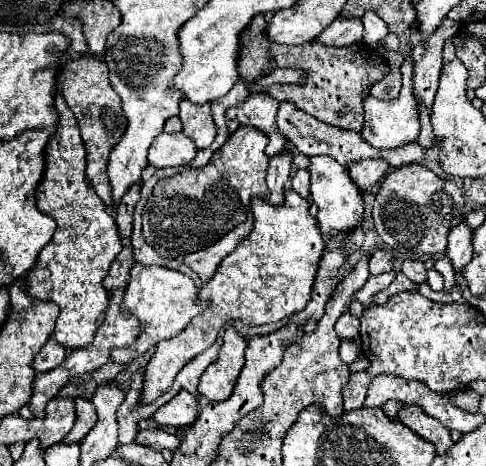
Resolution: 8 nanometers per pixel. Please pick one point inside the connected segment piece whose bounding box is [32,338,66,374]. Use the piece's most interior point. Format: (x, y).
(52, 354)

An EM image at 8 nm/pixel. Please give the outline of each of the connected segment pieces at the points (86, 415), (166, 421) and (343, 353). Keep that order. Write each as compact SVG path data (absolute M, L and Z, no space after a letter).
M74 398L74 404L76 404L76 422L74 422L74 428L70 430L70 434L64 438L66 444L80 442L92 430L94 422L96 422L96 410L90 400Z
M180 390L170 402L166 402L162 408L158 408L152 418L164 426L184 428L184 426L190 426L196 420L196 416L198 416L196 398L190 392Z
M342 340L342 344L340 344L340 358L342 358L342 362L354 362L356 358L358 358L358 354L360 354L360 350L358 350L358 346L350 340Z

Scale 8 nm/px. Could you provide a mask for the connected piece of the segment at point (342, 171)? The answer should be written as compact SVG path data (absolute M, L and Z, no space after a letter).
M312 156L310 158L310 198L318 206L318 224L322 230L322 236L336 236L342 230L350 230L362 222L364 202L354 186L354 182L348 176L348 170L326 156Z

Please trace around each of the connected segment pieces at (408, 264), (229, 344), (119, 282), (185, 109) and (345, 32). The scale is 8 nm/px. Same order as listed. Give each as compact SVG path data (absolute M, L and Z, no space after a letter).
M404 260L402 272L404 272L414 284L426 282L426 268L424 268L424 262L422 262L422 260Z
M234 326L226 328L224 344L222 344L218 360L210 364L200 378L198 392L202 396L214 402L220 402L232 394L238 374L242 372L242 366L244 366L246 342L248 340Z
M122 250L122 252L114 258L114 262L112 262L112 266L110 266L110 270L108 270L108 274L106 274L104 282L102 282L104 288L106 288L108 292L112 292L112 290L116 290L116 288L124 288L126 282L130 280L130 276L128 276L130 268L132 268L132 258L130 258L128 252Z
M182 100L178 116L182 120L182 132L194 142L194 146L198 150L208 148L212 144L212 140L216 136L216 128L214 128L214 120L210 116L210 104L196 106L188 100Z
M336 18L318 38L318 44L324 46L350 46L362 42L362 22L350 18Z

